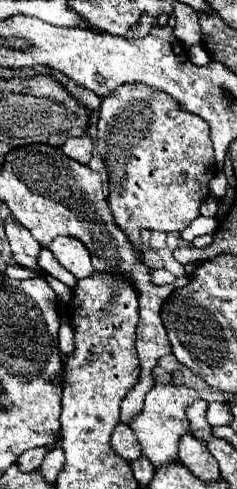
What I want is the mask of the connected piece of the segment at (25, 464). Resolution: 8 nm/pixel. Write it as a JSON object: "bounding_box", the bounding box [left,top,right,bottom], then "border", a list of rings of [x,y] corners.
{"bounding_box":[17,449,47,473],"border":[[[29,449],[29,451],[25,451],[25,453],[17,459],[19,471],[29,473],[29,471],[39,469],[39,465],[41,465],[41,461],[43,461],[45,455],[47,455],[47,449]]]}

